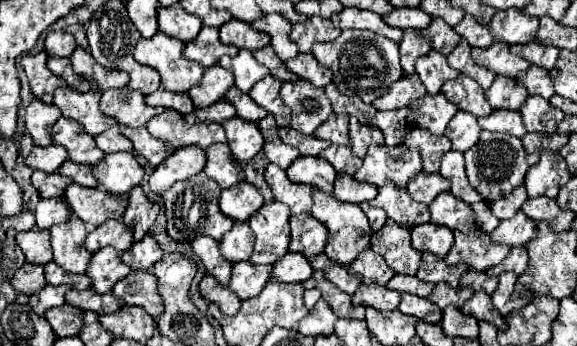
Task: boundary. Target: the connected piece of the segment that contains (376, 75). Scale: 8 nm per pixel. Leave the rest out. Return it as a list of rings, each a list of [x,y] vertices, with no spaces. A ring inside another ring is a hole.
[[[344,29],[342,35],[336,41],[330,43],[316,43],[312,47],[314,57],[324,65],[330,67],[334,73],[334,83],[340,93],[348,97],[360,97],[364,103],[372,103],[374,99],[382,97],[394,81],[402,77],[400,67],[400,55],[398,45],[394,41],[388,41],[372,31],[360,31],[360,29]]]

